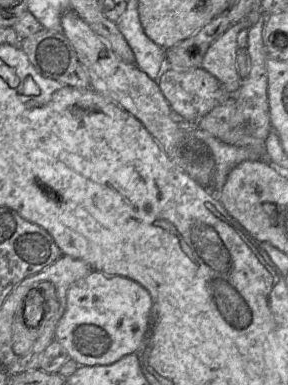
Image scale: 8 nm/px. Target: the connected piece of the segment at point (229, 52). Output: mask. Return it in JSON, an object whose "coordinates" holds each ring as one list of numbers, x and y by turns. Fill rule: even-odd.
{"coordinates":[[247,20,232,24,207,50,202,69,214,76,230,94,236,94,242,80,237,70,237,36,241,29,249,29]]}

